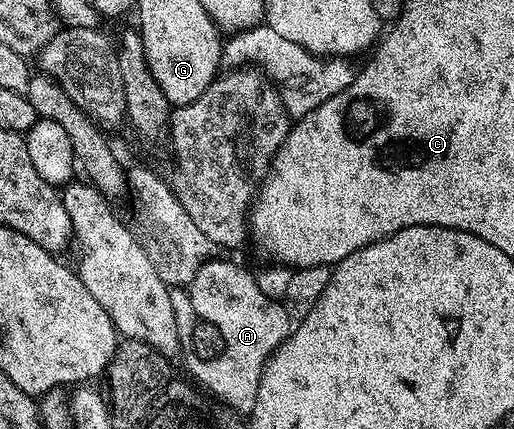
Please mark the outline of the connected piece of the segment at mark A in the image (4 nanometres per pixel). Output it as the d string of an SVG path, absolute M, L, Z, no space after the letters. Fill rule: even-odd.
M217 259L201 264L192 283L187 287L187 293L189 293L189 301L192 307L190 310L192 311L192 314L198 317L199 320L215 324L215 326L223 333L224 339L224 351L218 357L211 360L196 358L193 361L194 364L191 367L192 375L204 386L201 386L204 390L209 389L223 400L228 400L233 408L243 411L243 413L249 413L252 407L255 406L257 388L260 386L261 375L263 374L263 369L267 360L272 356L275 350L277 350L282 343L287 340L287 336L293 328L293 319L288 315L288 312L285 311L282 302L278 298L273 299L271 296L267 295L266 291L259 286L258 281L247 270L245 270L243 266L233 262L233 259Z

